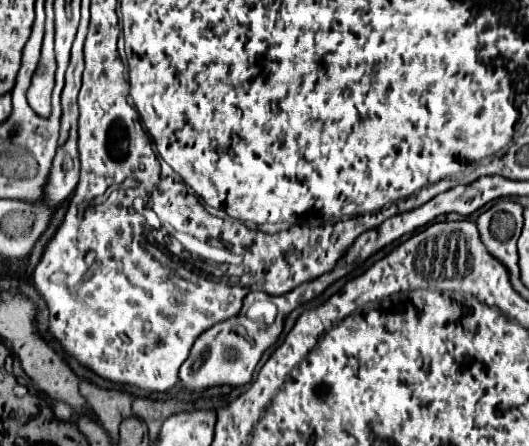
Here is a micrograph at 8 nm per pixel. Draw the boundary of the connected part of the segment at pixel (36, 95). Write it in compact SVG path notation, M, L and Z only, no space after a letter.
M48 17L48 27L46 27L38 67L40 69L36 69L26 97L28 97L28 105L34 111L38 111L42 117L48 117L50 95L52 95L52 89L54 89L54 71L56 71L56 61L54 61L54 17Z

